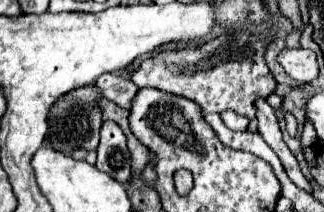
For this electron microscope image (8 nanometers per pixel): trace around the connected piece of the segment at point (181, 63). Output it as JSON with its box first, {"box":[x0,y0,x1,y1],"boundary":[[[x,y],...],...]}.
{"box":[131,30,275,118],"boundary":[[[229,30],[195,48],[163,50],[141,62],[131,80],[139,88],[159,88],[177,96],[195,100],[203,113],[221,113],[235,110],[247,118],[255,118],[255,102],[275,92],[275,78],[267,68],[265,50],[269,38],[255,30]]]}

